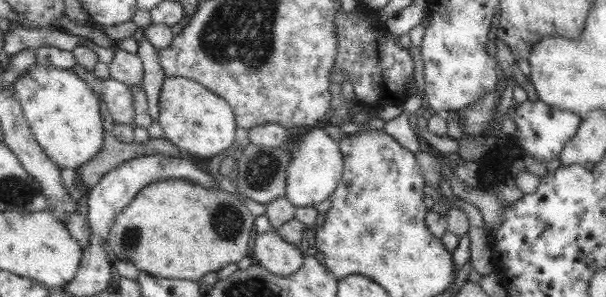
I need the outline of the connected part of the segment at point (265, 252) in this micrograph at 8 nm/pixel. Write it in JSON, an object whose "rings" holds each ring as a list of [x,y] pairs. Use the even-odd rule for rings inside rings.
{"rings":[[[277,231],[256,234],[252,241],[252,257],[269,272],[289,276],[302,268],[305,257],[298,246],[287,242]]]}

